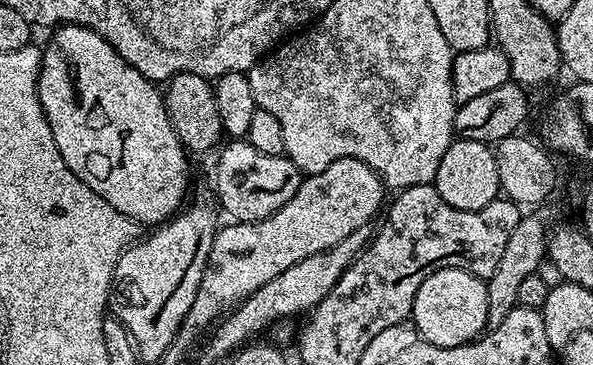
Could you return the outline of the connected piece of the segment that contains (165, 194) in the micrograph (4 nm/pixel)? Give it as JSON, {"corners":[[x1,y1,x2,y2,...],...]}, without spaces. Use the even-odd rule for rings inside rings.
{"corners":[[60,25,54,28,52,35,55,36,52,37,51,44,45,47,43,64,39,66,39,100,43,106,45,117,49,121,49,129,53,129,53,141,57,141,57,149,61,153,61,157,65,157,65,165,69,165,69,169,73,169,73,173,79,180,85,185,89,185,89,189,93,189,93,193,105,197,105,201,109,201,109,205,113,205,113,209,117,209,117,213,125,213,125,217,134,219,136,224,158,225,166,223,184,206,183,198,187,195,187,158,189,155,171,123,167,104,160,88,158,91,155,88,158,86,152,80,137,73,137,69,130,67,103,38,87,27]]}

